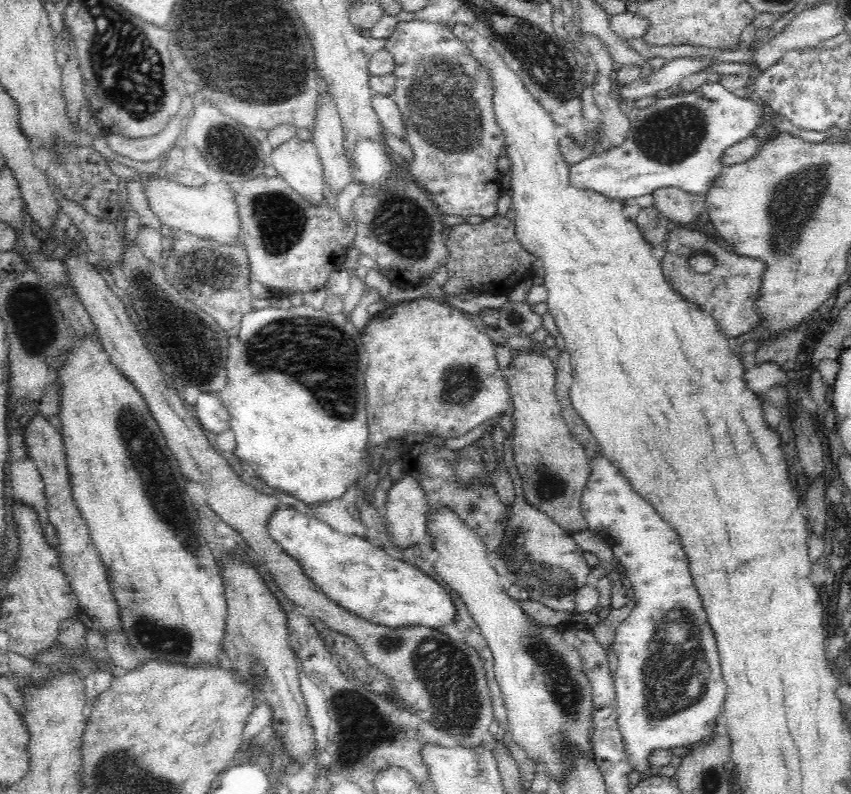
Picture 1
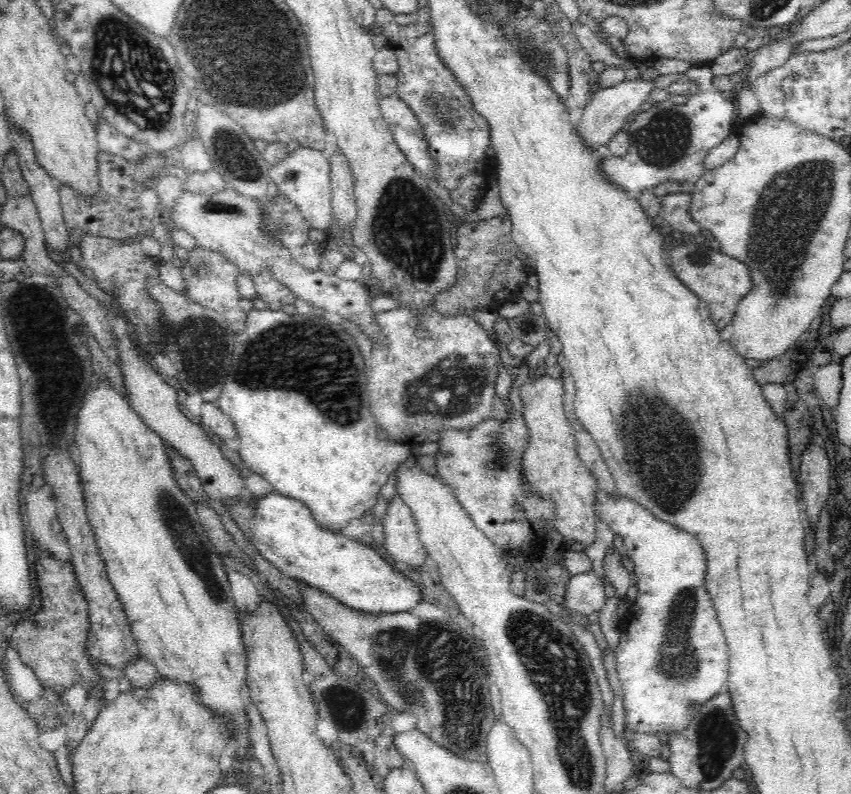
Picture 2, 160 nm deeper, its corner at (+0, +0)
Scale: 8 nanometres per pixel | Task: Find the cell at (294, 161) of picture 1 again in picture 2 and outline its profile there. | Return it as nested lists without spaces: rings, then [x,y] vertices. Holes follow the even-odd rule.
[[[302,146],[286,155],[284,160],[271,166],[269,170],[270,180],[278,187],[278,191],[285,194],[287,200],[302,212],[310,227],[324,232],[328,236],[329,242],[331,238],[330,226],[334,219],[330,173],[330,163],[324,151]]]

